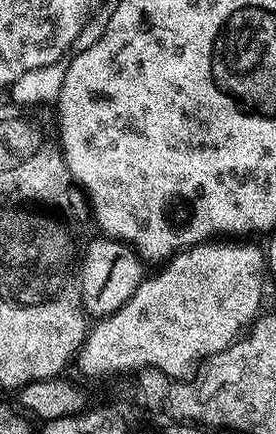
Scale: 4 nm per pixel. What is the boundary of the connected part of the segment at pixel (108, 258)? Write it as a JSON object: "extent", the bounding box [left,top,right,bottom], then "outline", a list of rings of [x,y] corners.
{"extent":[75,237,143,317],"outline":[[[108,237],[96,238],[86,247],[84,244],[83,254],[79,259],[79,270],[75,275],[75,286],[82,308],[90,316],[104,317],[116,313],[133,296],[143,278],[143,263],[128,243],[120,243],[118,239]]]}

